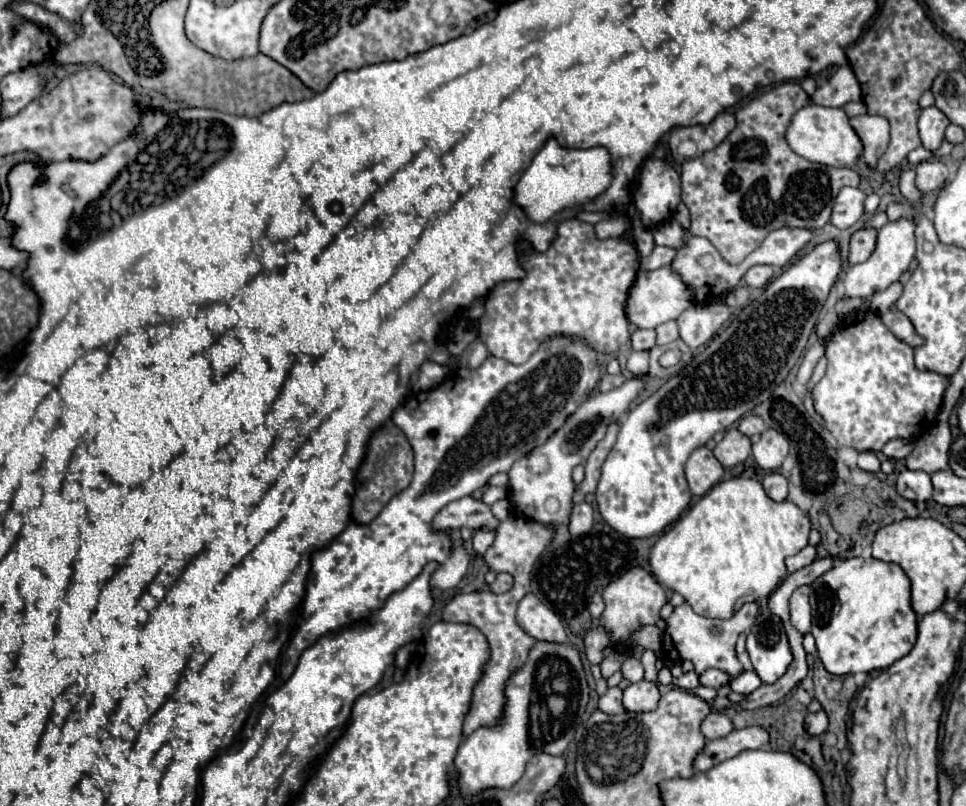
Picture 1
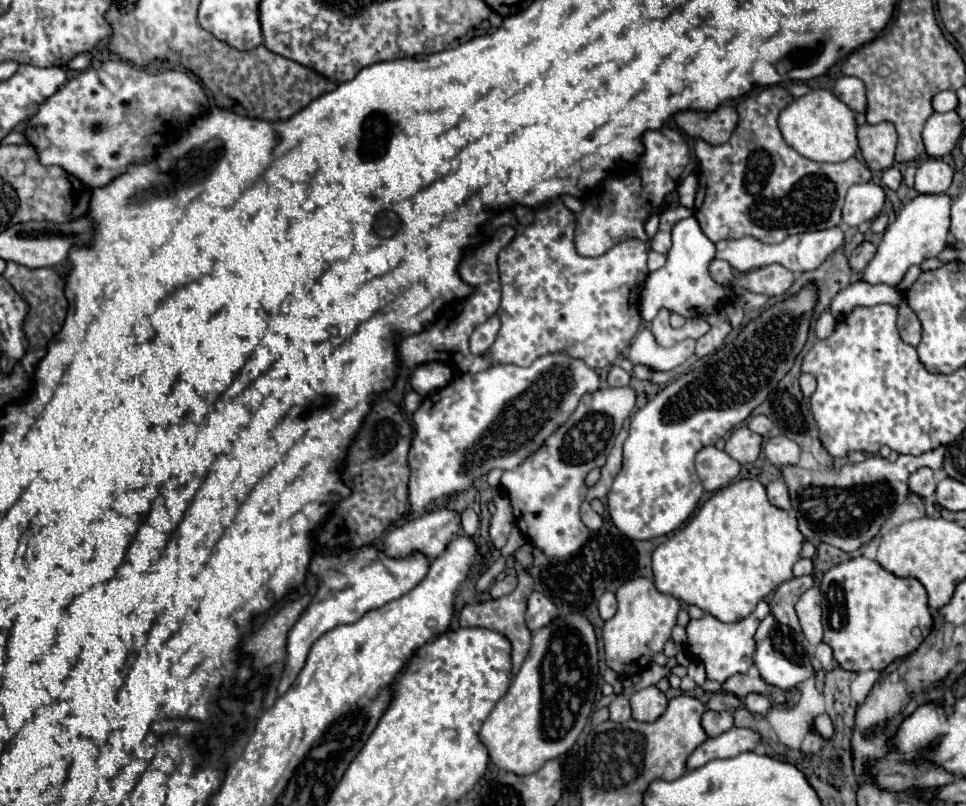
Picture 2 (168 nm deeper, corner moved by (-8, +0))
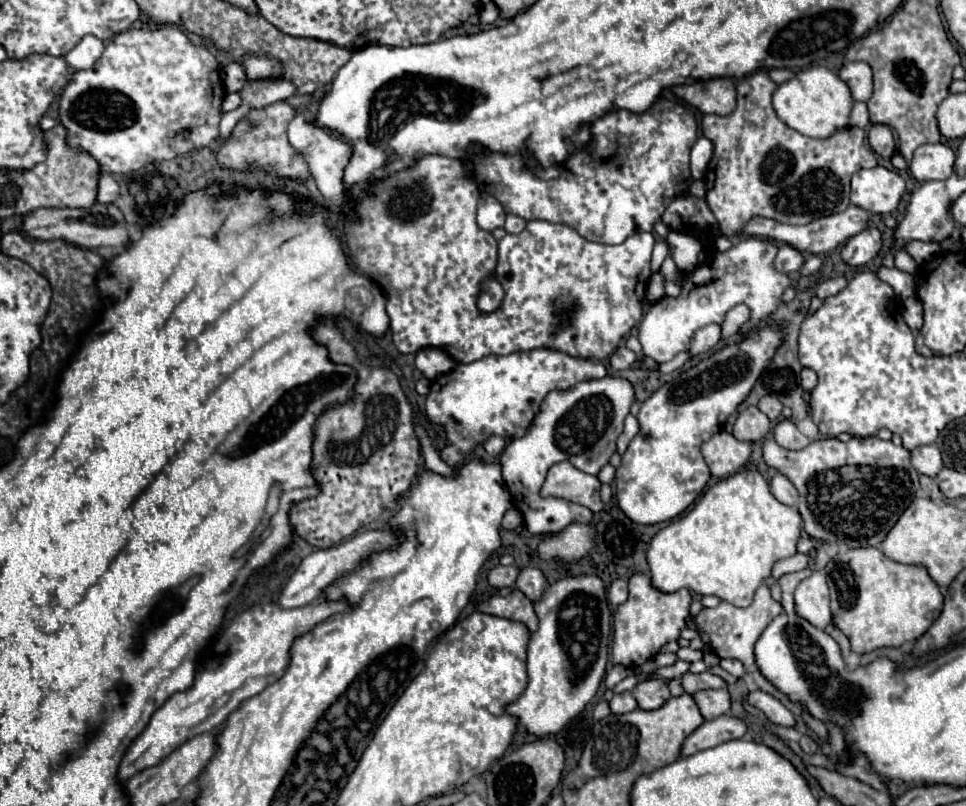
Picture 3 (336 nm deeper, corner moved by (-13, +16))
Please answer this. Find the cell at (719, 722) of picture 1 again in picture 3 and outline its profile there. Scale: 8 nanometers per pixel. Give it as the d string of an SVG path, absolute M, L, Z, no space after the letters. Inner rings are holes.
M726 688L694 692L692 698L698 704L704 720L714 720L722 714L730 714L730 694Z

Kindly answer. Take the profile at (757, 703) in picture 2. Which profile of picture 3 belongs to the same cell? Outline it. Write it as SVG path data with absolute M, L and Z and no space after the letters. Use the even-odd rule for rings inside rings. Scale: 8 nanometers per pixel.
M758 690L758 692L748 694L748 704L762 710L772 724L778 724L778 726L784 726L784 728L794 728L796 726L794 714L780 700L776 700L774 696L770 696L766 692Z

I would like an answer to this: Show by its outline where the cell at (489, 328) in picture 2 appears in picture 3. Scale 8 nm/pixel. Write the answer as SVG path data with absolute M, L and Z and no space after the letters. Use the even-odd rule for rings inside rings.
M488 278L480 284L480 296L478 296L478 308L480 312L494 312L504 298L504 290L496 278Z

